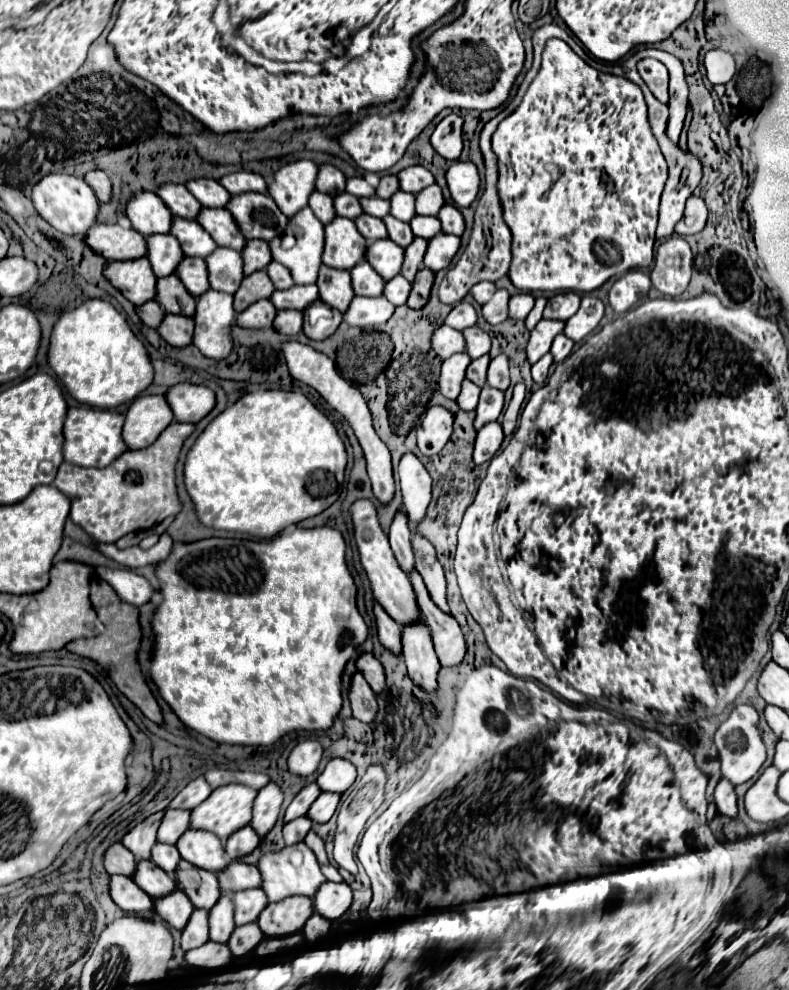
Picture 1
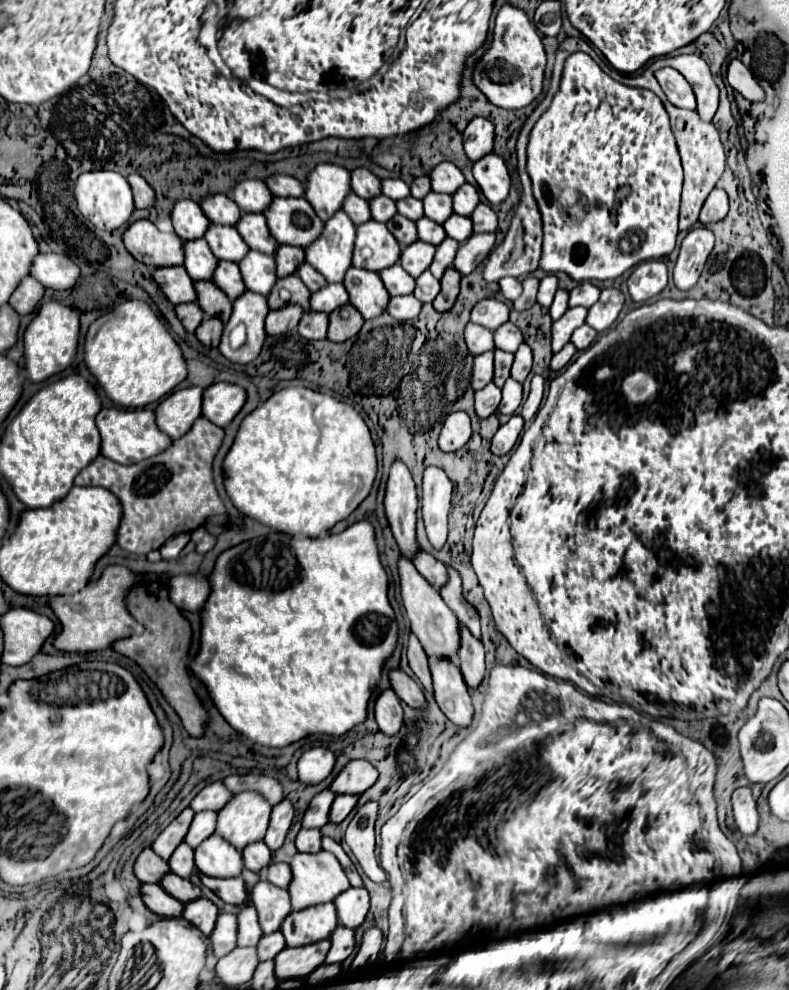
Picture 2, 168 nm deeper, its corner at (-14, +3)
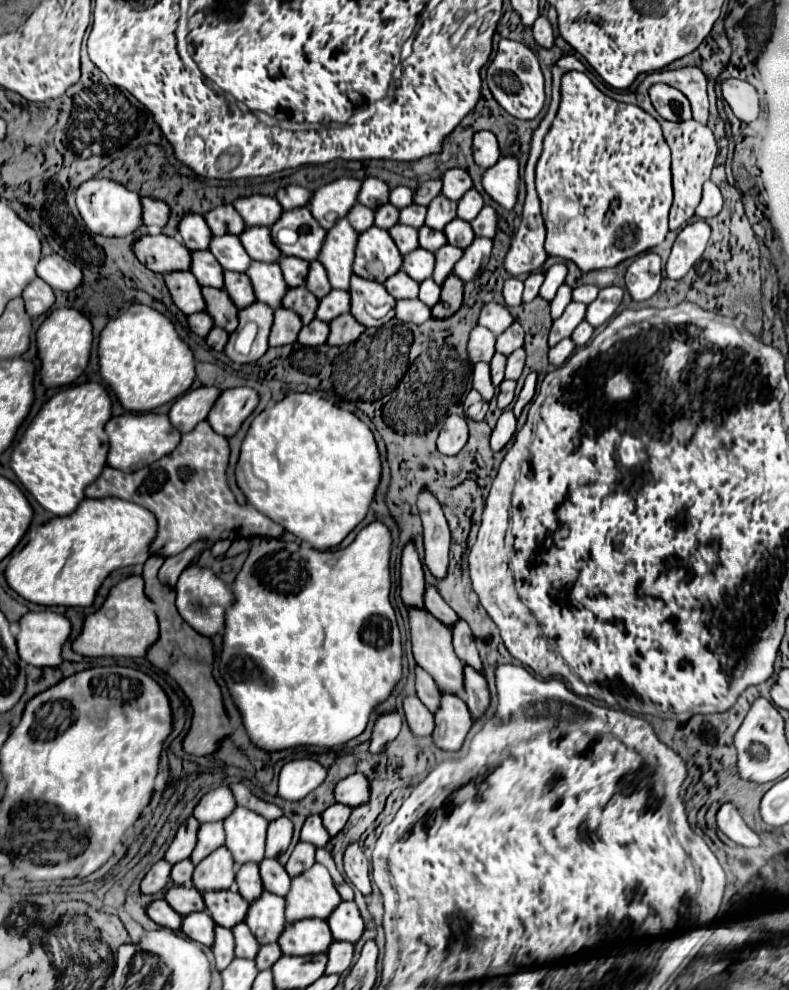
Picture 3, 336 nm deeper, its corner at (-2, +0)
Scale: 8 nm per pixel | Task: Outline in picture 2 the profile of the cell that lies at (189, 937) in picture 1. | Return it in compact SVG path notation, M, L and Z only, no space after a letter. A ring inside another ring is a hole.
M222 912L218 916L214 932L210 934L210 940L212 940L212 946L214 946L214 954L218 958L230 954L236 948L236 934L238 934L238 918L236 918L236 914Z

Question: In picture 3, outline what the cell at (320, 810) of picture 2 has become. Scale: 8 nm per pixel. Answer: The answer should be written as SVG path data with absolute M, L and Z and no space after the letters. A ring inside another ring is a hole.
M310 815L310 817L304 821L302 831L300 831L300 839L306 841L306 843L312 843L312 845L316 845L316 847L324 847L324 845L328 843L330 835L328 835L328 831L326 831L324 825L322 825L320 815Z

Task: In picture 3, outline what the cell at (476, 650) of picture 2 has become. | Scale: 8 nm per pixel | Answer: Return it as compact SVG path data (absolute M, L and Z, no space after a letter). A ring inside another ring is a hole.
M464 665L464 683L466 683L466 699L464 701L470 709L470 713L474 717L480 717L490 703L488 685L476 669L470 669L470 665Z

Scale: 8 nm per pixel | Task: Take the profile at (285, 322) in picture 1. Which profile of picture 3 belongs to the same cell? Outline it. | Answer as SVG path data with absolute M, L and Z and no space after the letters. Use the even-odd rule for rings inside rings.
M314 319L314 321L310 321L310 325L304 325L300 329L298 343L302 343L302 345L322 345L322 343L326 343L328 331L330 331L328 323Z

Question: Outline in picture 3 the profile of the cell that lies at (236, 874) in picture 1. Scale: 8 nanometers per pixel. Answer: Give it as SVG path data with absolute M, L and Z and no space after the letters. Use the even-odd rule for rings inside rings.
M264 859L260 863L260 877L262 877L264 889L270 893L284 897L290 891L290 875L276 859Z

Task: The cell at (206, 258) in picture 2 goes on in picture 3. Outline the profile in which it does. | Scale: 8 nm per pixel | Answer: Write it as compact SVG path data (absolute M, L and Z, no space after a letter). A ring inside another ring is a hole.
M198 251L192 253L192 263L190 271L194 273L198 285L208 285L208 287L222 287L222 267L218 261L208 253L208 251Z

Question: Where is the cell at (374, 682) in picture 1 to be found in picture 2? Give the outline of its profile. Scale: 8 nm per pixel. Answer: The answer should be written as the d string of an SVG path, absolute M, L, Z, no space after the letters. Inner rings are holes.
M392 670L390 672L390 682L392 682L392 688L398 694L398 698L404 700L410 708L414 708L414 710L426 710L428 708L424 692L406 672Z

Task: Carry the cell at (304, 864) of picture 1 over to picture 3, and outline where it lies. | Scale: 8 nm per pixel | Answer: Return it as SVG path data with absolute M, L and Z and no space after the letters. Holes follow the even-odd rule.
M314 863L308 871L292 877L290 893L286 895L286 923L306 917L328 919L340 901L342 897L338 895L328 869Z

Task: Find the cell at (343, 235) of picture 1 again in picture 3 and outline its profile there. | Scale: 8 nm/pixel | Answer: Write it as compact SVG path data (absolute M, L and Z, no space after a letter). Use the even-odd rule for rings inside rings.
M372 225L370 229L358 235L356 257L354 257L356 275L384 283L390 275L394 275L400 269L400 265L402 265L402 255L396 249L388 231Z

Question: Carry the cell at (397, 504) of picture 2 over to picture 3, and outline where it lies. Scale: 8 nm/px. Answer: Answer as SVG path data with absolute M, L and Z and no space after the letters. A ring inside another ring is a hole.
M408 541L402 547L402 567L400 567L400 595L406 605L424 607L422 603L424 593L424 571L414 549L414 543Z

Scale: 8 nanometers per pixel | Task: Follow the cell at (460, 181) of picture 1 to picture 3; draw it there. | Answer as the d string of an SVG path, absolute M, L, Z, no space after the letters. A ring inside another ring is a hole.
M500 157L496 165L482 173L482 187L500 207L512 209L518 195L518 161Z

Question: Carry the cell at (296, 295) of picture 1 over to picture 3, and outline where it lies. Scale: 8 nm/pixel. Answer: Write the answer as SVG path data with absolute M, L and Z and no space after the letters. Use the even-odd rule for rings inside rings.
M332 289L326 297L322 297L322 299L320 299L316 317L328 323L328 321L332 321L334 317L338 317L338 315L342 315L342 313L350 311L350 307L348 307L348 305L350 305L350 299L348 299L348 297L350 297L350 295L348 295L348 291Z

